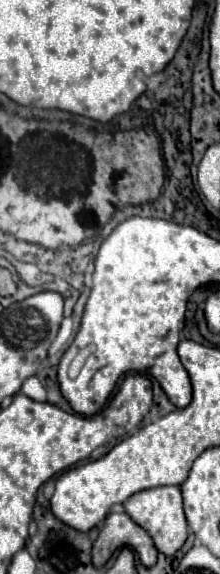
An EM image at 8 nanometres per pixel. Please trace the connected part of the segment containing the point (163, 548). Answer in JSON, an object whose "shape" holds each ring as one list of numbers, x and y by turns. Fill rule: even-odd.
{"shape":[[167,485,145,489,145,491,139,491,139,493,131,495,123,503,125,513,153,537,157,551,161,551,163,555,169,555,169,557,173,557,181,549,181,545,185,543,185,539,189,535,187,533,187,520,183,509,183,497,180,487,181,485]]}

